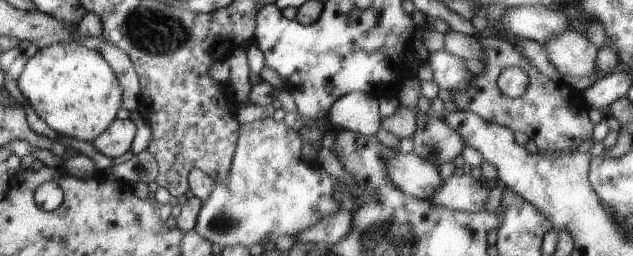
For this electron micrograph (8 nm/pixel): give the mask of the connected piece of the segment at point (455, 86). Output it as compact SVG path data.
M445 50L428 51L428 63L434 73L434 81L440 88L456 92L465 89L473 76L464 61Z

